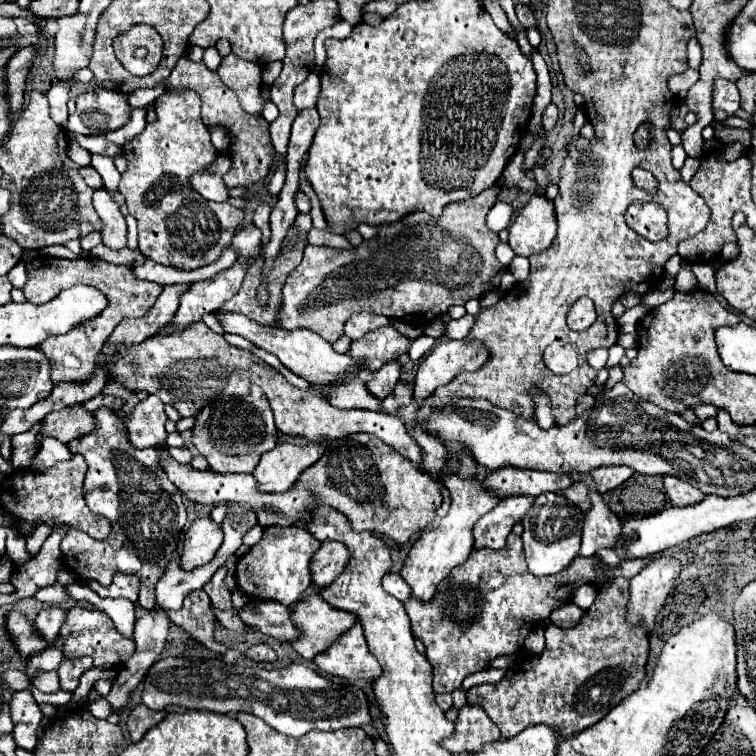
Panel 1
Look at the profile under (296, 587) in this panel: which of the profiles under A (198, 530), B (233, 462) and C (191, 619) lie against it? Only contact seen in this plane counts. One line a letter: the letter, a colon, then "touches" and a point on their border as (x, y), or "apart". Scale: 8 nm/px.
A: apart
B: apart
C: apart

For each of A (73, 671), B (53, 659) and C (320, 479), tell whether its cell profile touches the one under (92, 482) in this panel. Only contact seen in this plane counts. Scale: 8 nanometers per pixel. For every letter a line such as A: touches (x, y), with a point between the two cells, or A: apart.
A: apart
B: apart
C: touches (166, 473)

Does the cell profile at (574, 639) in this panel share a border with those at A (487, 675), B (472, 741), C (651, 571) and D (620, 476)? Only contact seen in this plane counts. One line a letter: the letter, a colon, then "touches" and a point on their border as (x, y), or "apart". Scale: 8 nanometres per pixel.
A: touches (489, 683)
B: touches (488, 717)
C: touches (627, 611)
D: apart

